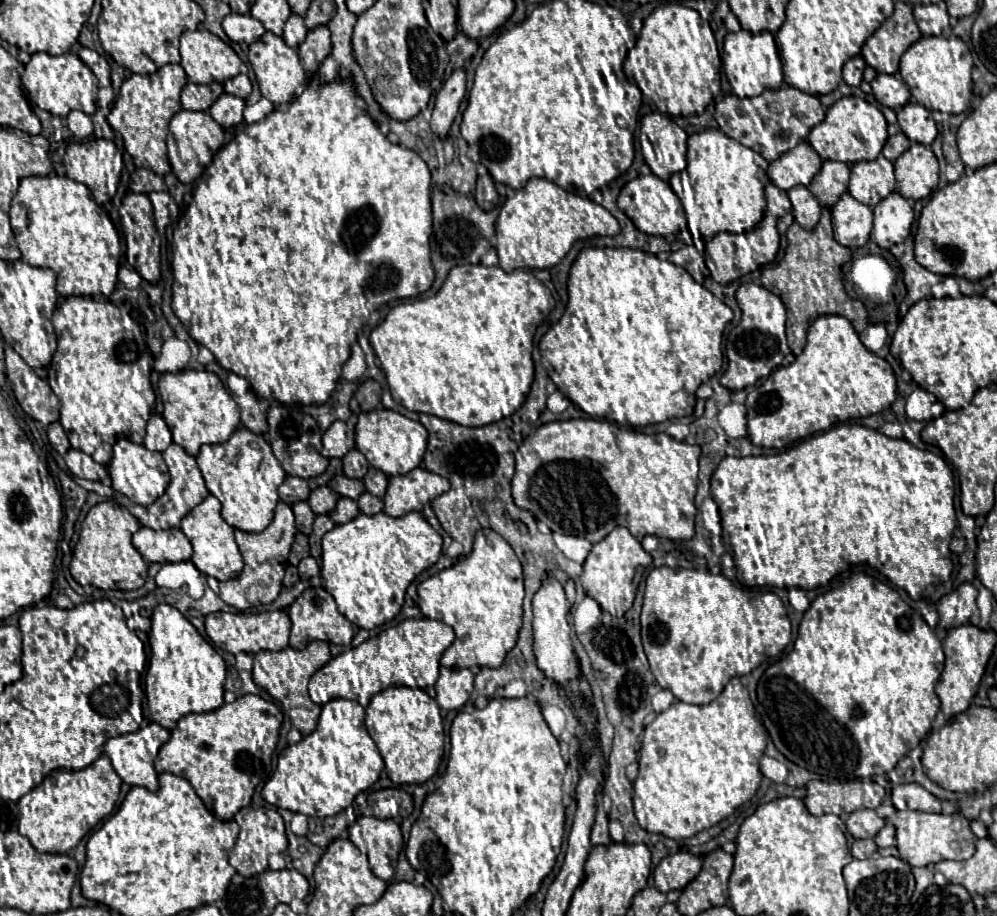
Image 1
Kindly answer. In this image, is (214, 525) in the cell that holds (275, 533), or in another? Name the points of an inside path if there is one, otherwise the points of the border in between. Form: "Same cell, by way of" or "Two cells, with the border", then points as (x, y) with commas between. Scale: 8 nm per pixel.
Two cells, with the border (220, 582), (238, 578), (238, 574), (242, 572), (244, 567), (243, 556), (235, 541), (235, 531)

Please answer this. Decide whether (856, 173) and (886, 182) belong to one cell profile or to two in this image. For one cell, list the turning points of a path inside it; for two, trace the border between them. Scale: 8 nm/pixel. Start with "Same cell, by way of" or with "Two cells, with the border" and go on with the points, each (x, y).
Same cell, by way of (872, 180)

